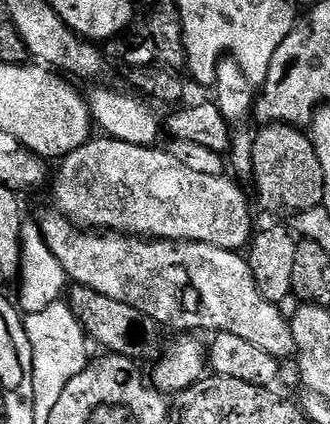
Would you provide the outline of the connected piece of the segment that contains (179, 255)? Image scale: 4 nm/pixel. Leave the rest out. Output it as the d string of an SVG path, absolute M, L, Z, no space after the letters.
M51 213L39 215L40 231L46 244L50 244L50 252L58 256L58 264L62 264L65 275L75 285L94 288L94 292L102 292L110 300L122 300L122 304L130 304L130 308L138 308L138 312L153 318L161 328L180 330L176 332L212 330L242 336L242 340L250 340L250 344L262 348L262 352L270 352L277 360L291 359L296 354L291 321L277 303L266 300L258 292L258 284L254 284L243 253L205 242L169 242L119 232L97 232L77 226L65 214Z

